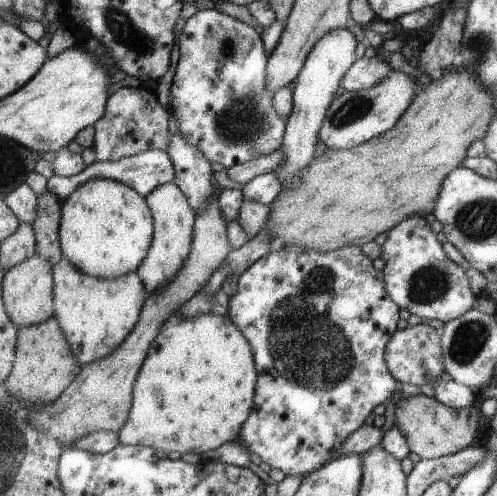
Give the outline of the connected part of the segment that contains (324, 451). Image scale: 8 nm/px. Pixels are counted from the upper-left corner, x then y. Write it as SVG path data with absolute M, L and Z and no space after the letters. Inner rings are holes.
M348 246L334 251L322 252L313 249L300 249L299 247L284 247L281 250L269 253L265 258L259 259L252 264L246 272L239 276L238 290L229 296L228 314L243 334L251 343L254 351L255 368L259 372L258 381L255 383L254 408L251 416L244 422L240 430L240 442L252 453L260 456L263 462L272 468L281 470L288 475L306 476L312 470L322 467L328 461L335 449L354 430L359 430L366 420L366 416L384 402L387 404L393 397L398 395L400 384L396 382L391 371L387 368L386 351L393 335L398 331L398 320L400 320L400 308L392 301L382 282L382 272L378 272L372 262L362 253L360 247Z

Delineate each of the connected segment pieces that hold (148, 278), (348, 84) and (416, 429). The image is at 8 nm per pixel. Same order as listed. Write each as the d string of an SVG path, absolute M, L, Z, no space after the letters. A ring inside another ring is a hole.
M174 181L157 186L148 196L146 196L147 205L151 207L154 215L154 240L147 257L143 264L139 266L136 274L143 279L147 294L152 294L172 282L176 274L183 269L184 262L187 261L188 254L192 250L192 241L195 238L195 210L192 210L191 203L188 202L187 195L180 190Z
M360 56L355 65L344 74L340 87L345 91L360 91L371 88L383 80L392 69L382 63L377 56L366 58Z
M402 395L394 408L394 427L406 438L411 451L420 459L438 459L467 449L477 438L481 412L478 406L456 409L425 395Z

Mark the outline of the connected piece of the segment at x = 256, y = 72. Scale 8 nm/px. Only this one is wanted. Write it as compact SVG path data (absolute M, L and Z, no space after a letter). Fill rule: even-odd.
M215 9L198 10L194 16L181 22L178 50L180 59L170 92L170 109L174 128L180 130L186 144L196 146L208 162L223 164L226 168L271 154L283 145L286 124L273 110L272 93L267 90L270 55L264 47L260 30Z

